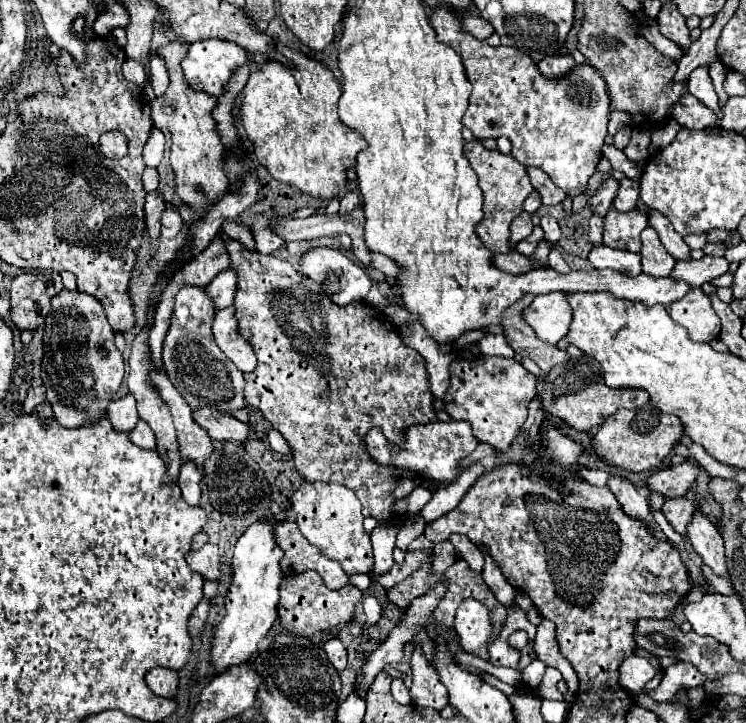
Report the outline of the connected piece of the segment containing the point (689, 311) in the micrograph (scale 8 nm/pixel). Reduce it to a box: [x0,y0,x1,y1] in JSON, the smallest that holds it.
[668,289,720,343]

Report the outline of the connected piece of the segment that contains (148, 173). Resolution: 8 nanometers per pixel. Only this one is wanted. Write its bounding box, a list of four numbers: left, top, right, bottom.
[142,167,160,191]

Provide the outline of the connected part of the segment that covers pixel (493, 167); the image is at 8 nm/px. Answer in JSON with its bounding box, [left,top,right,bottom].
[464,141,532,253]

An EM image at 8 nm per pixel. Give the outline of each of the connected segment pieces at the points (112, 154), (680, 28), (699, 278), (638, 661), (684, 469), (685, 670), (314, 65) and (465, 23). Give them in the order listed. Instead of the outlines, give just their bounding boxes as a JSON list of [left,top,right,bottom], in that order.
[[100,131,128,159],[656,3,690,51],[670,257,730,287],[620,655,662,693],[646,459,700,497],[650,663,706,703],[240,41,366,201],[460,15,494,39]]

